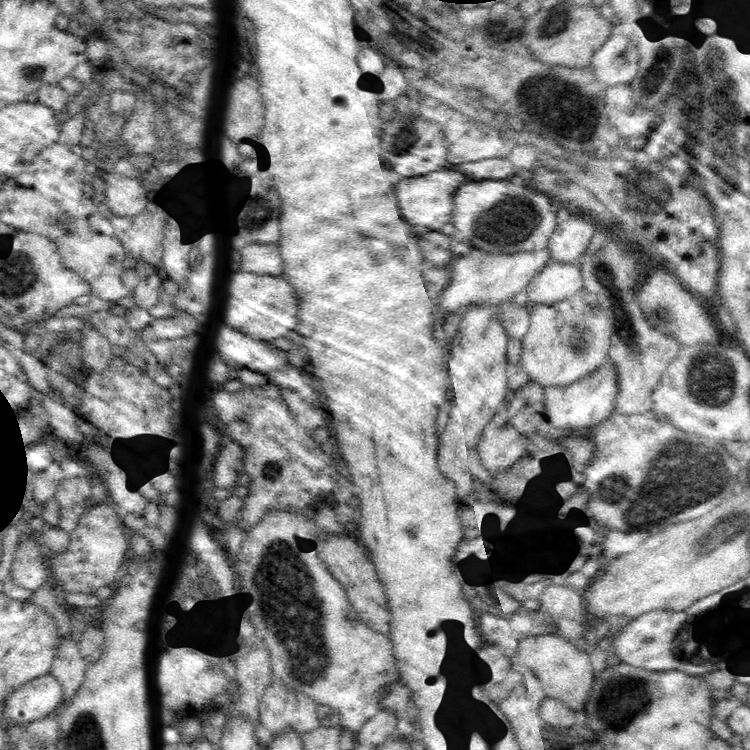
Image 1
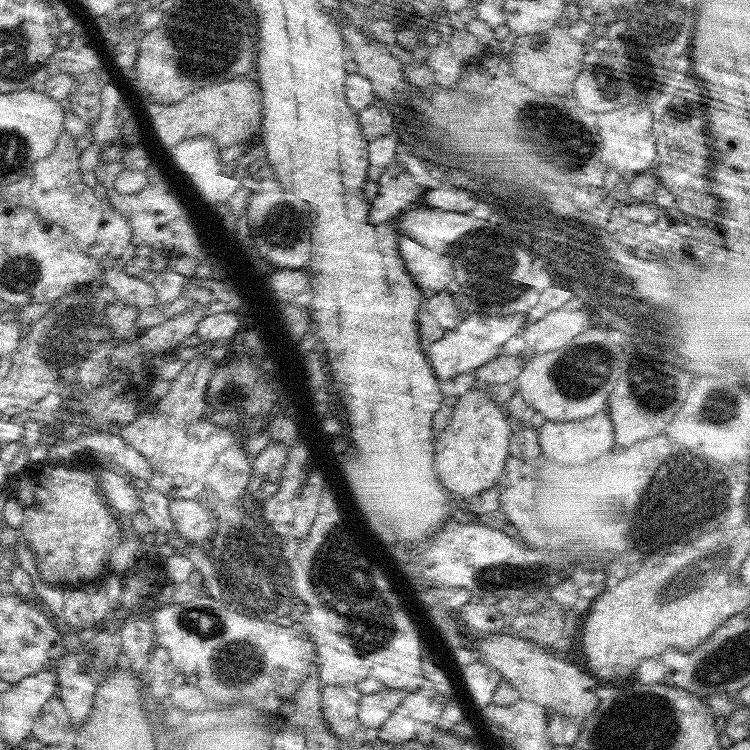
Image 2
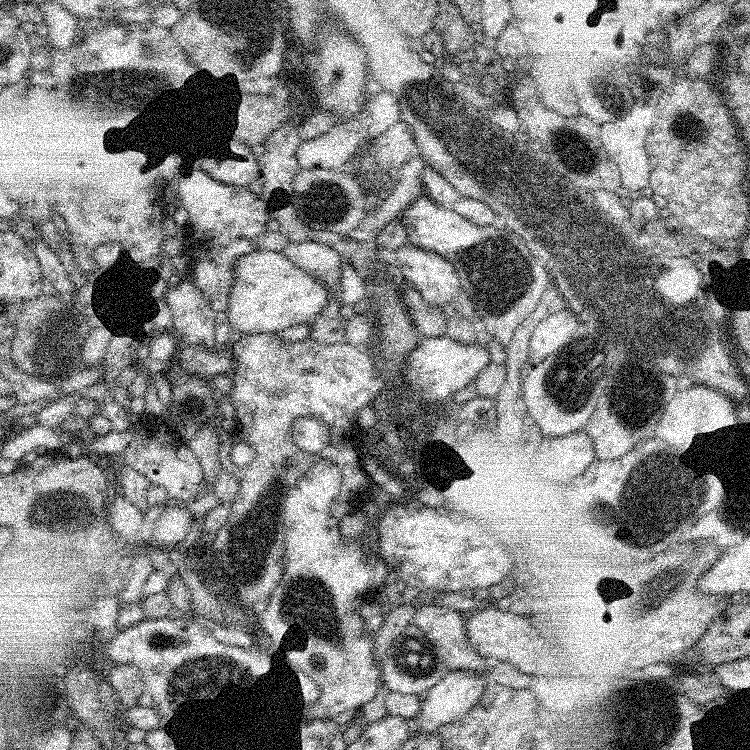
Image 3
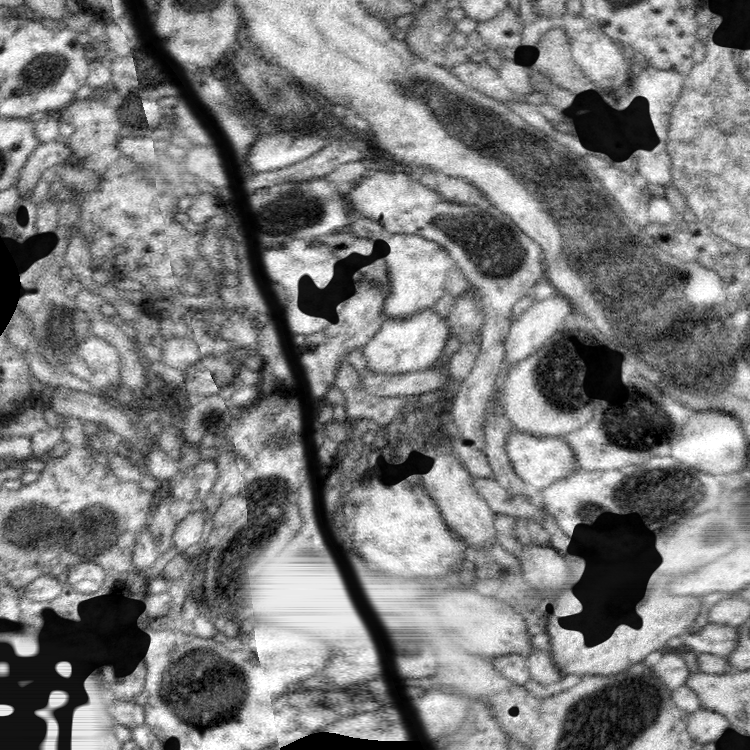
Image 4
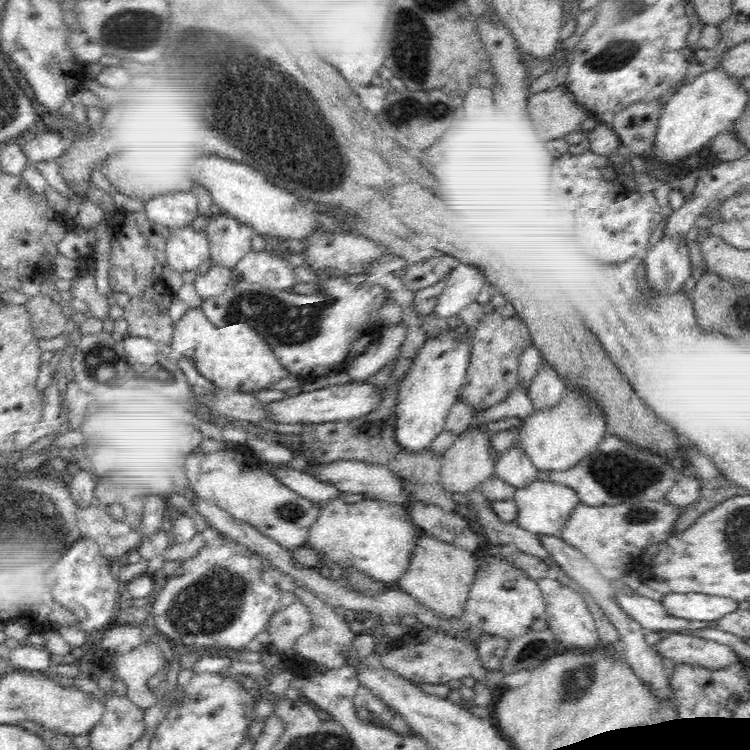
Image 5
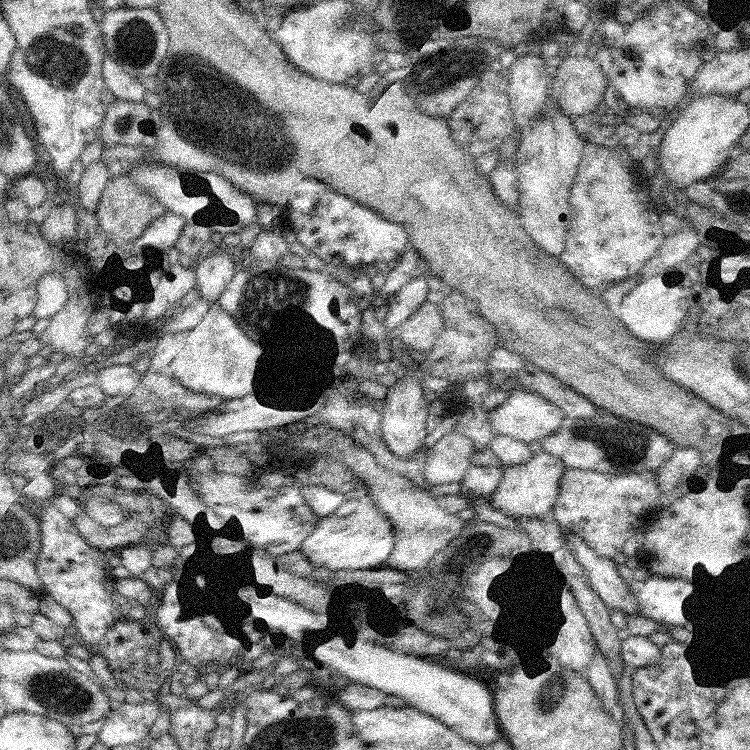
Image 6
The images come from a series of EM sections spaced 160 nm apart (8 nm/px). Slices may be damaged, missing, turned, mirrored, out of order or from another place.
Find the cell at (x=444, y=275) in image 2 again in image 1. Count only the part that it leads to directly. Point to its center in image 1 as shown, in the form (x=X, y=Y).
(x=425, y=194)

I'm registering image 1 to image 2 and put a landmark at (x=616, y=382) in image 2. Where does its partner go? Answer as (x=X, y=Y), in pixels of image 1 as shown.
(x=606, y=358)

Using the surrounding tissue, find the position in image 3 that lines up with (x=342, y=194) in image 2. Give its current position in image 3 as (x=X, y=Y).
(x=385, y=184)

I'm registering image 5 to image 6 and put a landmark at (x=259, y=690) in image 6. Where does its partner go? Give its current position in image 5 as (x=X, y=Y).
(x=274, y=704)

